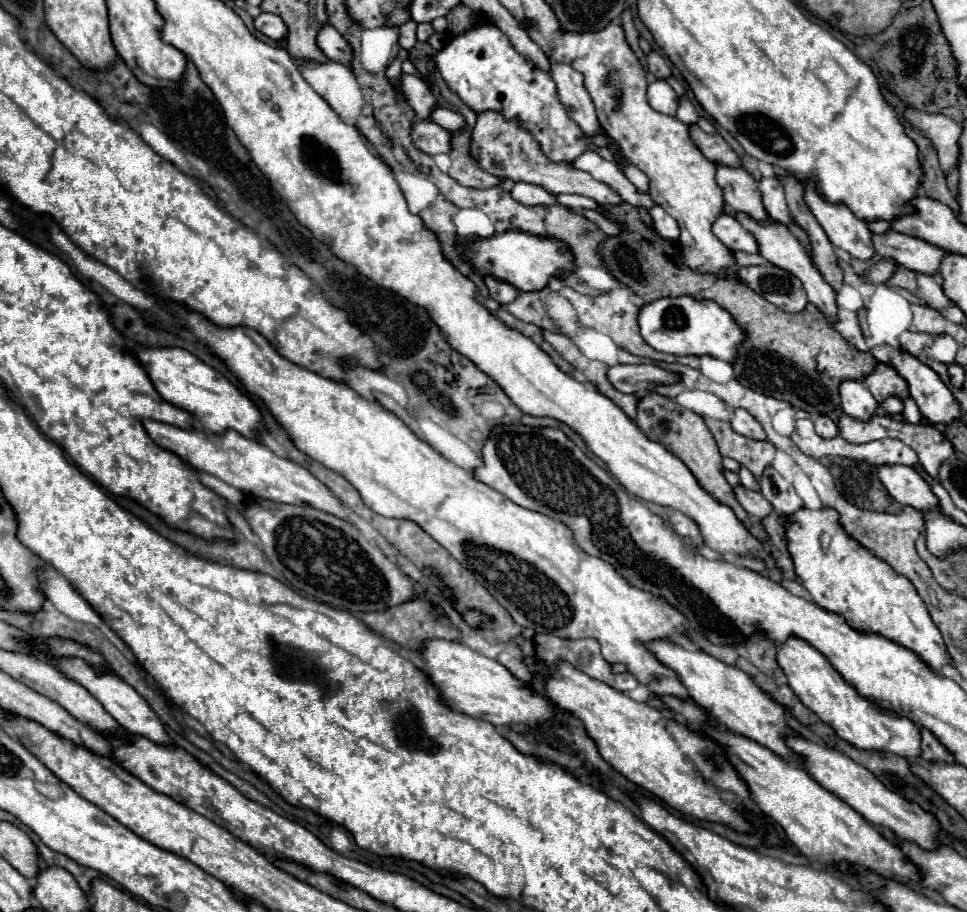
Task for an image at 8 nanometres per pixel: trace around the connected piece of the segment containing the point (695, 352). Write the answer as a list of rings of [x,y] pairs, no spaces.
[[[677,296],[677,298],[661,298],[657,302],[645,304],[639,312],[639,326],[641,326],[641,336],[643,340],[653,346],[659,352],[675,354],[675,356],[713,356],[723,362],[733,364],[737,360],[737,348],[745,342],[745,330],[733,320],[733,316],[721,308],[717,302],[709,298],[693,298],[693,296]]]

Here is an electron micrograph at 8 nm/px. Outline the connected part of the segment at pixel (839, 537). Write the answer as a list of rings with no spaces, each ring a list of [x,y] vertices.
[[[803,508],[795,512],[791,520],[791,524],[785,522],[785,532],[789,538],[789,552],[795,562],[795,572],[817,606],[841,616],[853,630],[879,634],[915,652],[935,672],[941,672],[943,666],[951,664],[941,632],[933,624],[913,584],[895,574],[887,562],[879,560],[849,538],[843,532],[835,510]]]

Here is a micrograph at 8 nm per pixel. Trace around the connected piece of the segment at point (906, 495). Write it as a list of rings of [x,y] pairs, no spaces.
[[[879,466],[879,480],[887,492],[901,504],[913,506],[919,512],[939,510],[939,498],[933,494],[927,480],[909,466]]]

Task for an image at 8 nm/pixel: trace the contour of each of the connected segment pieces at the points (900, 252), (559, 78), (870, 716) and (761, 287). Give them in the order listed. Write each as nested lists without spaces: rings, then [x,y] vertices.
[[[891,230],[885,236],[875,234],[873,246],[879,256],[895,258],[897,264],[901,264],[903,268],[909,268],[909,270],[921,272],[921,274],[929,274],[929,276],[939,272],[939,264],[941,264],[943,256],[947,254],[947,250],[943,250],[939,246],[933,246],[921,238],[907,236],[907,234],[895,232],[895,230]]]
[[[551,60],[551,78],[557,86],[559,102],[565,108],[569,108],[569,118],[581,128],[581,132],[587,138],[605,134],[605,130],[601,128],[601,124],[597,120],[595,104],[583,86],[583,76],[577,70],[573,70],[571,66],[557,64]]]
[[[791,636],[785,644],[779,646],[777,662],[783,668],[795,696],[825,724],[829,724],[835,730],[835,734],[845,742],[853,744],[859,750],[877,750],[901,758],[921,756],[919,726],[905,716],[897,716],[891,710],[879,710],[867,698],[859,696],[857,690],[837,674],[829,660],[805,640]]]
[[[749,266],[739,268],[739,278],[767,302],[783,312],[801,312],[807,306],[803,284],[791,272],[777,266]]]

